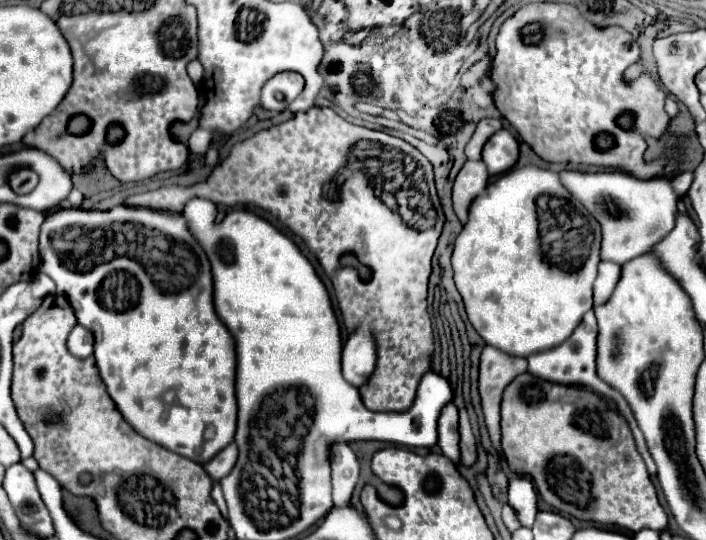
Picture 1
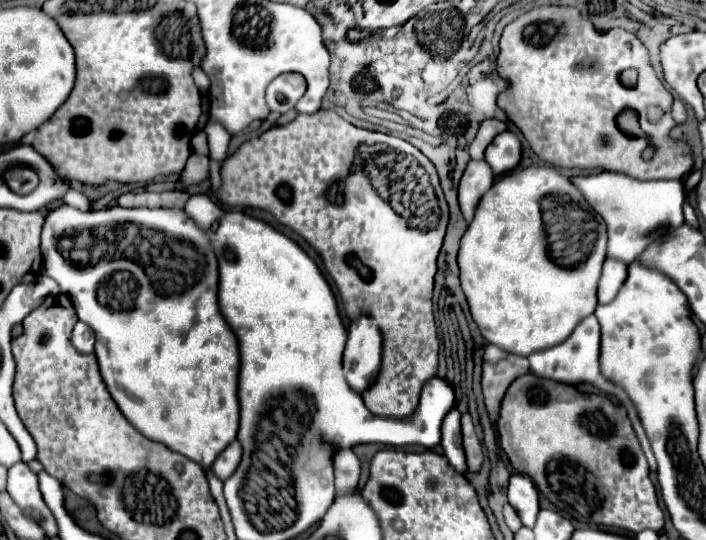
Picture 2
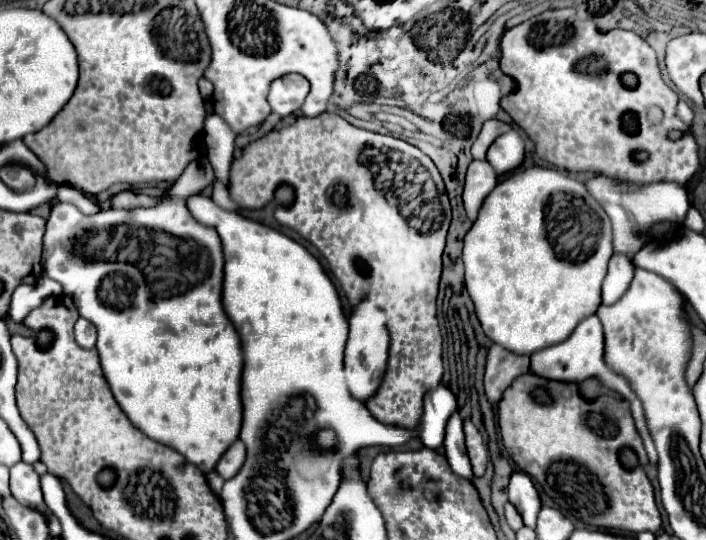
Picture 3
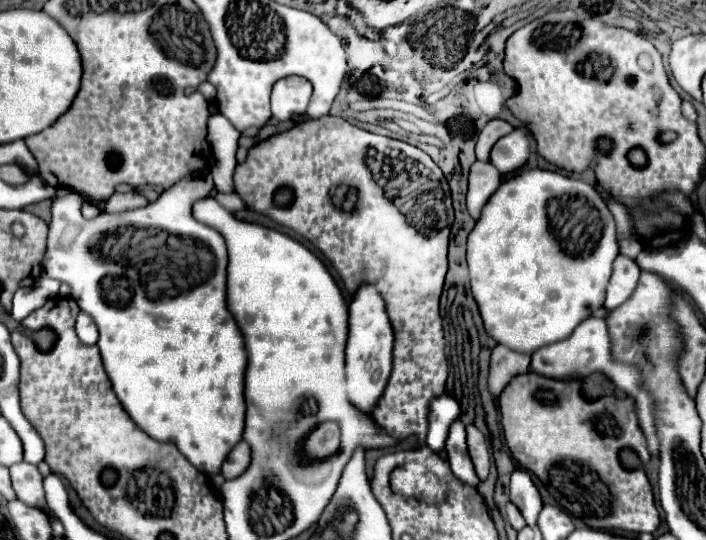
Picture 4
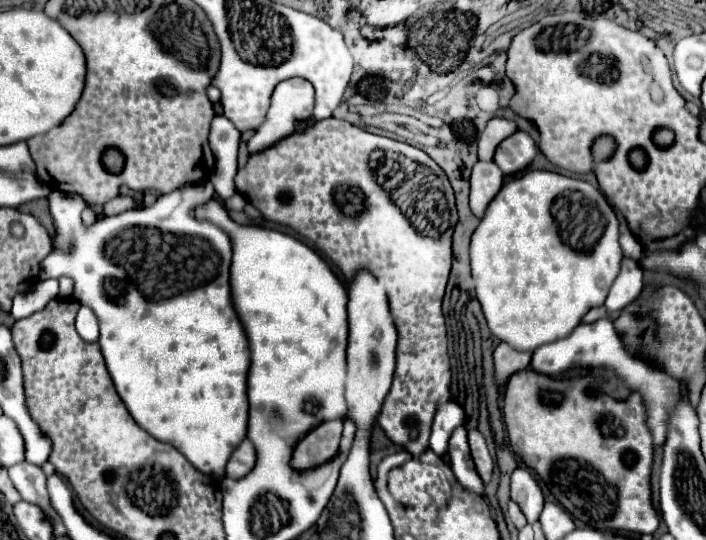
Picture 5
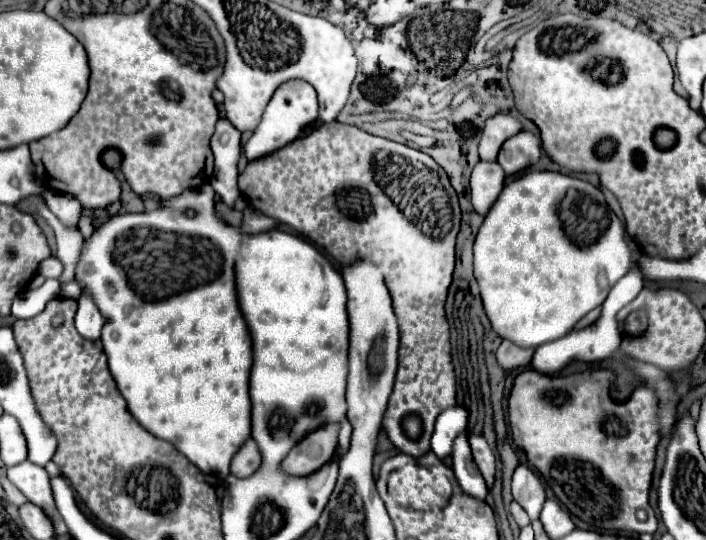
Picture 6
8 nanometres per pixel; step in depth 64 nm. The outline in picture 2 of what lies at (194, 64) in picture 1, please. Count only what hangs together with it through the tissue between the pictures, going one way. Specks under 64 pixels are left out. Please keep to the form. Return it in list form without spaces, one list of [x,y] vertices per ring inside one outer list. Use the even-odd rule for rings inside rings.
[[[196,67],[192,73],[194,82],[201,94],[207,94],[210,87],[210,80],[201,67]]]

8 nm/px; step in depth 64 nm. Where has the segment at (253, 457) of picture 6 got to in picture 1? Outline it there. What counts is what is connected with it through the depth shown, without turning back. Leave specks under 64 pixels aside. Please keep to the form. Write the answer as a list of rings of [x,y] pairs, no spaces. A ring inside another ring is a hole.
[[[232,442],[222,452],[218,452],[212,460],[208,460],[204,464],[204,470],[212,476],[212,480],[220,480],[232,470],[232,464],[236,464],[236,456],[238,456],[238,448]]]

